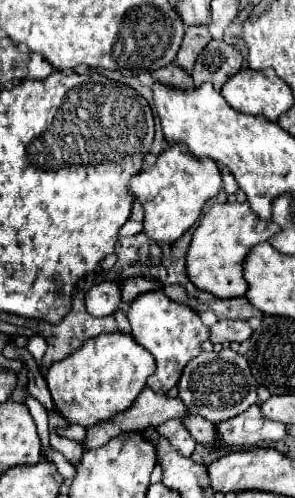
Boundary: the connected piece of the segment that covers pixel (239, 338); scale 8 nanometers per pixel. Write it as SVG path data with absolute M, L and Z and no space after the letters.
M218 321L210 327L212 343L242 343L252 335L252 329L246 321Z

